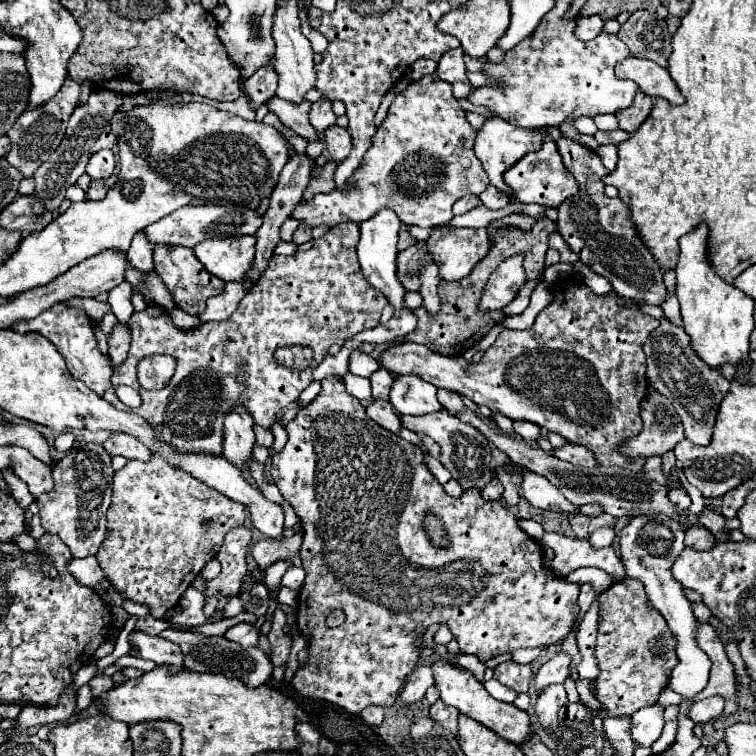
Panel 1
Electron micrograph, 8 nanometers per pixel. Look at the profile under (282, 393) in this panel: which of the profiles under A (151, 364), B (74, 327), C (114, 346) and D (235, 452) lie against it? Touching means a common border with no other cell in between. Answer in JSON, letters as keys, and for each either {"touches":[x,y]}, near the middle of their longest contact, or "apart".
{"A":{"touches":[167,382]},"B":{"touches":[110,382]},"C":{"touches":[129,346]},"D":{"touches":[225,416]}}

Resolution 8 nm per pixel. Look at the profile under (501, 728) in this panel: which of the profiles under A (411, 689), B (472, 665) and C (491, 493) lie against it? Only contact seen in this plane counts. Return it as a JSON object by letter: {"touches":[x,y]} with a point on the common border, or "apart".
{"A":{"touches":[432,674]},"B":{"touches":[473,675]},"C":"apart"}

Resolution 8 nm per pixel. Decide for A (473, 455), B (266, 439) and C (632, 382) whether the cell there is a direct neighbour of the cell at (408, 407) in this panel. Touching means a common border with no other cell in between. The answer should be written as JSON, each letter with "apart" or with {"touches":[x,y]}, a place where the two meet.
{"A":{"touches":[421,415]},"B":"apart","C":{"touches":[419,377]}}

